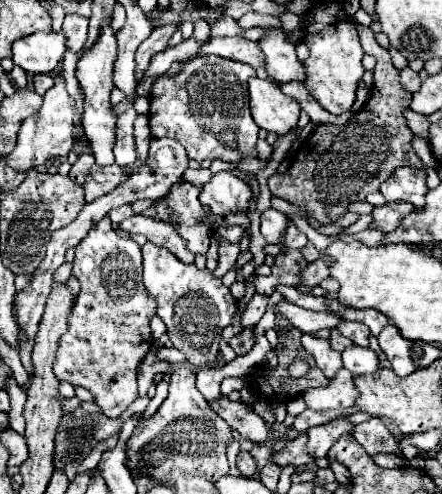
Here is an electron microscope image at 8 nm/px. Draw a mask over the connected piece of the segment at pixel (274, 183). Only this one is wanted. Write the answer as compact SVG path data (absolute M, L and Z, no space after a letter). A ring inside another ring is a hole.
M357 25L357 29L365 53L377 59L369 101L345 125L317 125L293 157L289 171L275 173L267 181L269 191L275 197L281 197L289 203L299 203L299 207L313 215L319 223L333 223L341 213L347 211L351 201L363 201L369 193L379 191L379 185L397 167L423 167L411 145L415 135L407 127L407 119L403 115L403 109L411 105L411 93L401 87L399 69L395 69L391 63L389 51L375 41L375 33L361 25ZM375 121L385 121L385 125L377 125Z

